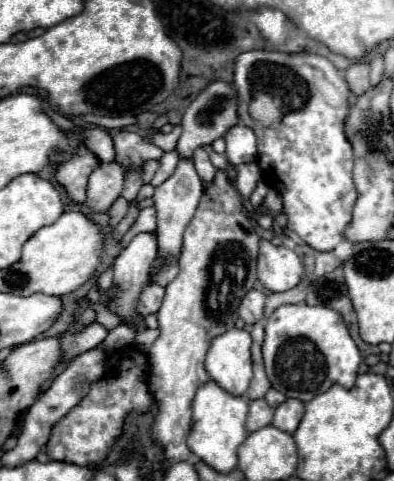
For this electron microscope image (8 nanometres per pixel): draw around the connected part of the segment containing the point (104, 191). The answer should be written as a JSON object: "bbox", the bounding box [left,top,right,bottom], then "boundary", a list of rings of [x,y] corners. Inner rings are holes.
{"bbox":[87,163,123,213],"boundary":[[[99,163],[87,181],[87,205],[95,213],[103,213],[119,197],[123,187],[123,169],[111,163]]]}

